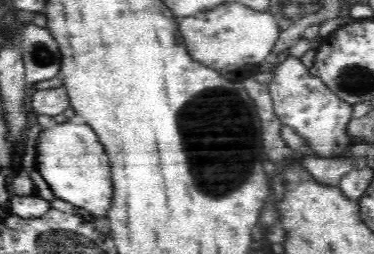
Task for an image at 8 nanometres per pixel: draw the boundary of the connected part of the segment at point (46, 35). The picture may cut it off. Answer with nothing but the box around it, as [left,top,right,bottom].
[23,25,60,85]

